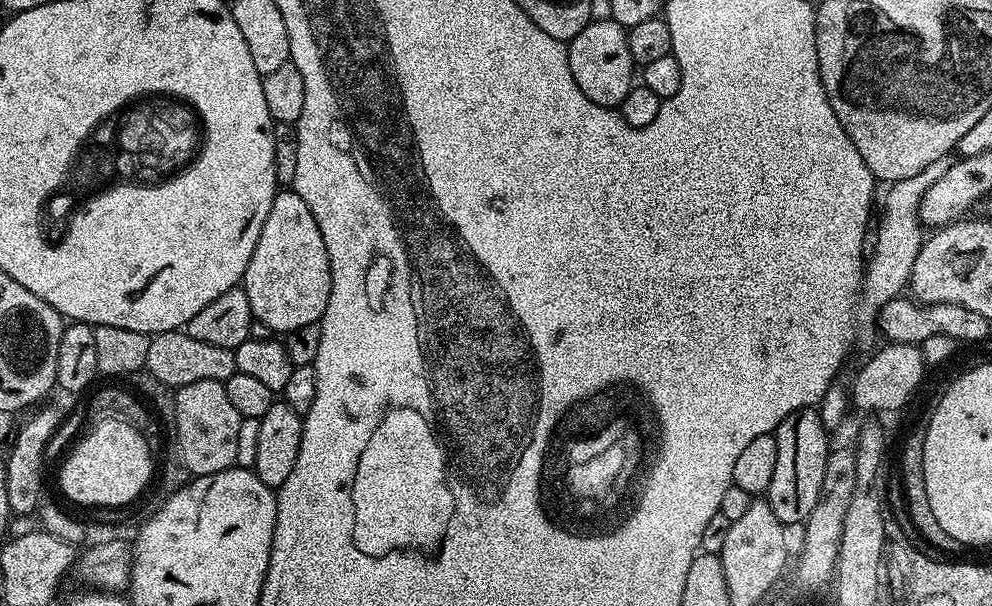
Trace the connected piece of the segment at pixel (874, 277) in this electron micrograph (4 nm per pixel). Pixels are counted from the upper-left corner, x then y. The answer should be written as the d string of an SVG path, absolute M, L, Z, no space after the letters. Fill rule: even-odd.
M948 153L926 166L913 177L893 181L884 196L882 212L878 214L879 241L877 249L870 260L865 263L863 290L854 290L854 312L861 320L875 319L881 306L892 299L897 299L900 292L894 288L904 289L909 285L912 277L914 261L918 250L924 241L924 232L919 219L919 208L922 194L934 186L954 166L957 159L955 153Z

